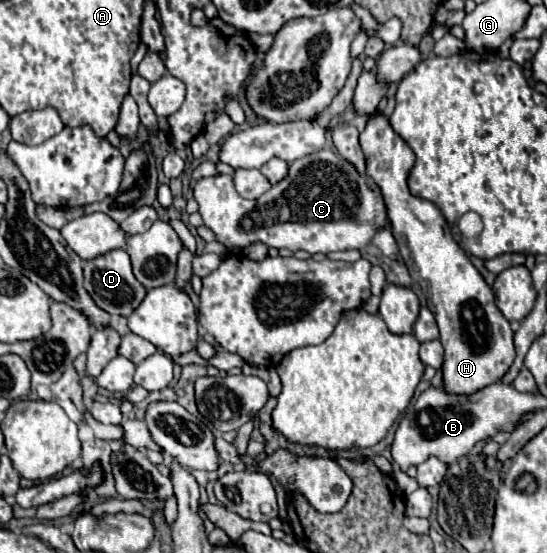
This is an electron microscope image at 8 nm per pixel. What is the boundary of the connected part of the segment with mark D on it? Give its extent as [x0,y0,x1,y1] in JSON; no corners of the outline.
[84,250,146,316]

